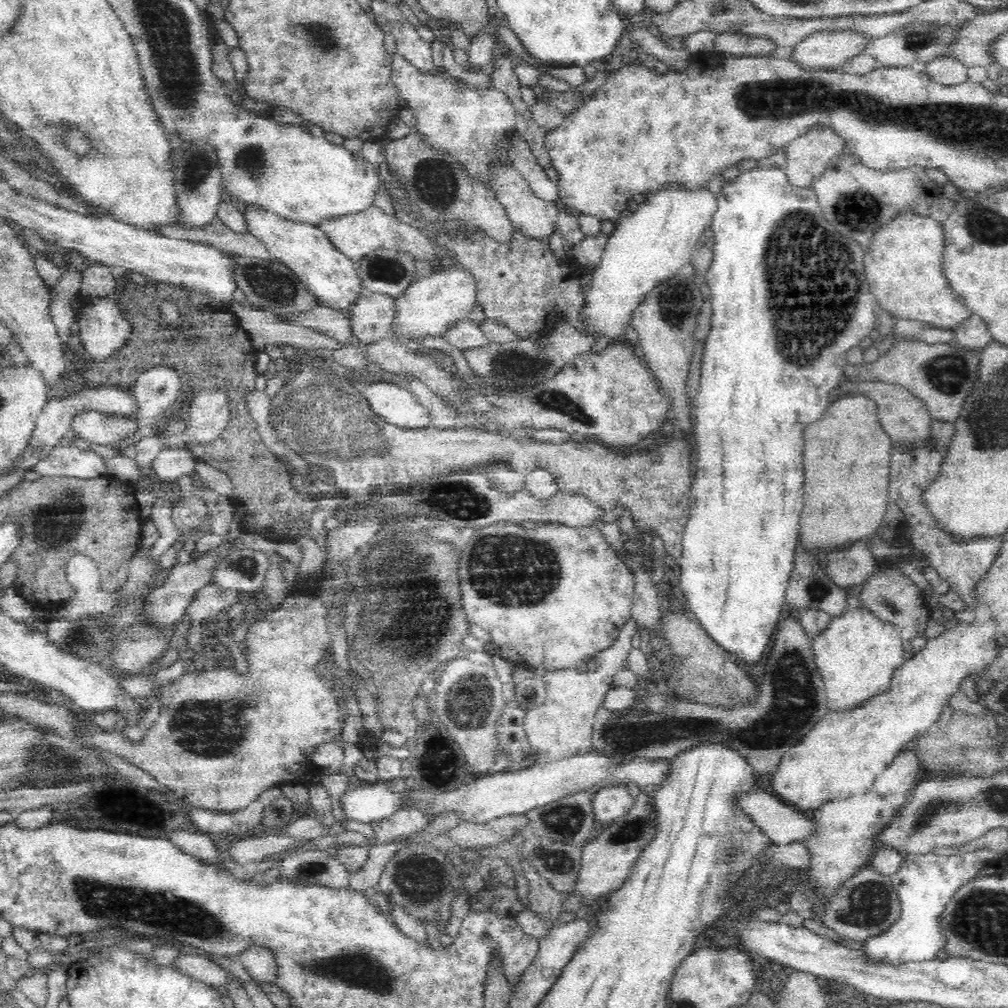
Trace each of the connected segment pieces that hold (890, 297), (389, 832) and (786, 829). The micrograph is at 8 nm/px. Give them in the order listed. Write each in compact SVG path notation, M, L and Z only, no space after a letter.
M913 211L896 214L890 222L884 222L874 233L872 244L864 256L864 281L870 283L870 292L877 306L888 311L894 318L907 318L924 322L934 328L953 329L953 343L966 349L981 350L993 340L988 325L982 317L972 314L961 302L942 273L942 223L929 216L914 214Z
M400 809L388 820L371 822L376 844L396 843L421 832L428 826L428 819L418 809Z
M763 788L754 789L742 796L741 806L769 835L774 845L798 842L810 831L810 814L787 805Z

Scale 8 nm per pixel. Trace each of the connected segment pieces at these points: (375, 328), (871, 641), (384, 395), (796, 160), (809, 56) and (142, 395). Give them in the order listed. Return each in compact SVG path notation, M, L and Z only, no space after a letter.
M370 291L358 298L350 310L353 335L361 344L373 344L390 335L396 298Z
M853 603L841 617L833 617L829 627L812 640L814 665L826 689L827 710L832 713L858 709L872 697L889 693L892 686L894 671L906 659L898 627L887 625L874 617L870 610L858 603Z
M375 380L364 388L364 399L384 422L402 429L431 426L430 413L414 393L397 380Z
M820 124L810 126L806 130L806 134L802 134L789 142L785 146L784 155L786 155L785 173L789 183L794 186L802 187L804 190L810 190L810 184L814 179L820 178L824 169L829 165L829 162L836 155L840 155L846 150L844 139L831 126Z
M825 30L808 34L795 45L790 60L804 71L839 70L842 64L864 50L868 39L850 30Z
M154 366L136 376L132 389L139 411L135 420L142 428L150 427L166 409L182 396L184 380L171 366Z

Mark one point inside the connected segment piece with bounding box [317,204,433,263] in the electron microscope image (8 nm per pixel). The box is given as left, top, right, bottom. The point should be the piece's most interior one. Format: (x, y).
(354, 234)

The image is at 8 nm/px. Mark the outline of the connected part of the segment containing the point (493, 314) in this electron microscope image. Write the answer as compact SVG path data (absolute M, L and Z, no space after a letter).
M515 230L513 241L508 245L486 235L468 246L466 242L450 242L440 238L438 246L452 250L458 256L456 262L472 275L471 280L476 285L476 302L482 306L485 316L507 326L518 338L528 339L532 333L545 334L562 318L581 332L578 312L582 310L587 287L577 282L581 270L568 264L566 258L554 255L550 244L526 238Z

